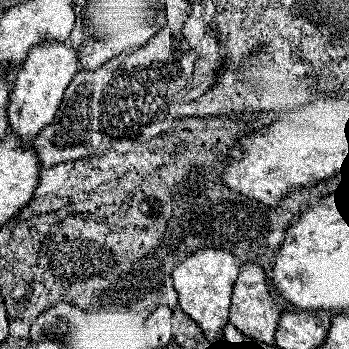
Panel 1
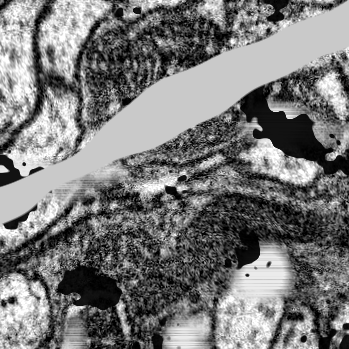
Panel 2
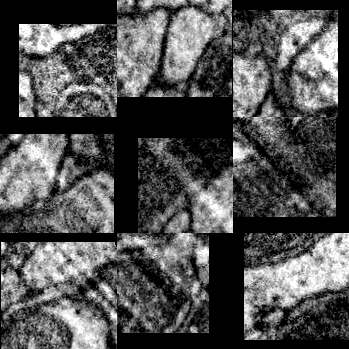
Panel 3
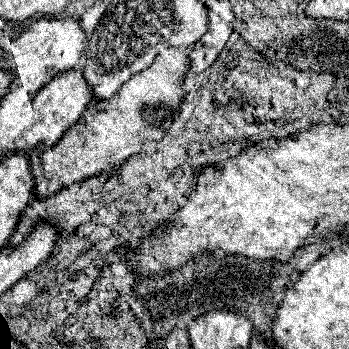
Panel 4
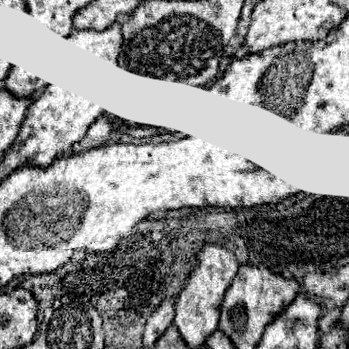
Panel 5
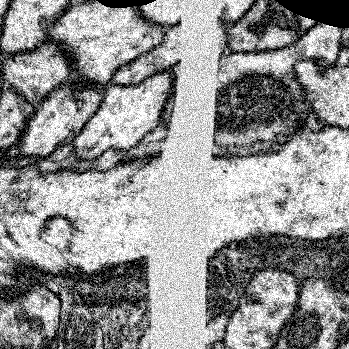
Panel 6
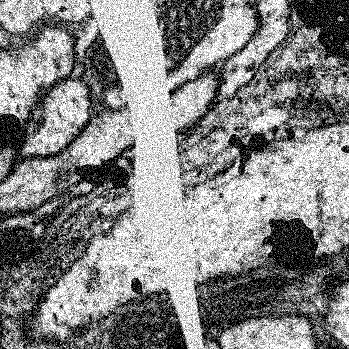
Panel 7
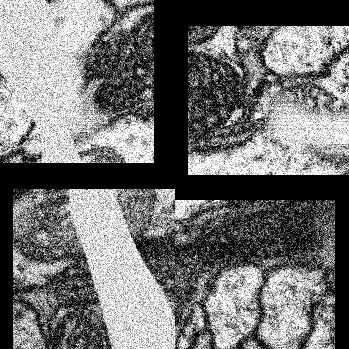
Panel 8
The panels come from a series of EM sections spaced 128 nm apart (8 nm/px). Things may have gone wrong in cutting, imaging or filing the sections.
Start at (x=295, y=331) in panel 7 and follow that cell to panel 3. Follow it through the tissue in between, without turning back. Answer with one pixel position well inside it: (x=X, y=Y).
(x=220, y=212)

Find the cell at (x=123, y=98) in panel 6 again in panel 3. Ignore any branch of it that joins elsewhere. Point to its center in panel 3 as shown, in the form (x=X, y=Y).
(x=28, y=172)

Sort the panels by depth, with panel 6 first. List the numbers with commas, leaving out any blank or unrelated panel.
6, 5, 8, 3, 2, 1, 4, 7

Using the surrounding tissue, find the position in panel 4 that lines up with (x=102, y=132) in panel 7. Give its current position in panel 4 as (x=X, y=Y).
(x=83, y=139)

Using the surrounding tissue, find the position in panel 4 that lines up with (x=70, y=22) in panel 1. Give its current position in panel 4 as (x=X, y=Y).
(x=96, y=33)

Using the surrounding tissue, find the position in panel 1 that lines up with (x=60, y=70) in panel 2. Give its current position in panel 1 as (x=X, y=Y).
(x=41, y=107)

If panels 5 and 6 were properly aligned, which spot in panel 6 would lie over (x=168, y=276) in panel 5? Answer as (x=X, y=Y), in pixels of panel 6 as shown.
(x=217, y=306)

